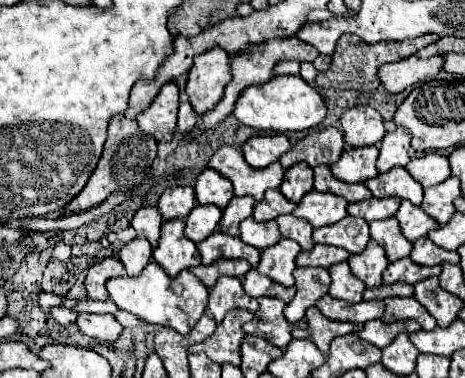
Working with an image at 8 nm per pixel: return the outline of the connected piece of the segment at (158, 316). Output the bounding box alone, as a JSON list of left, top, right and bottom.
[107,262,209,334]

